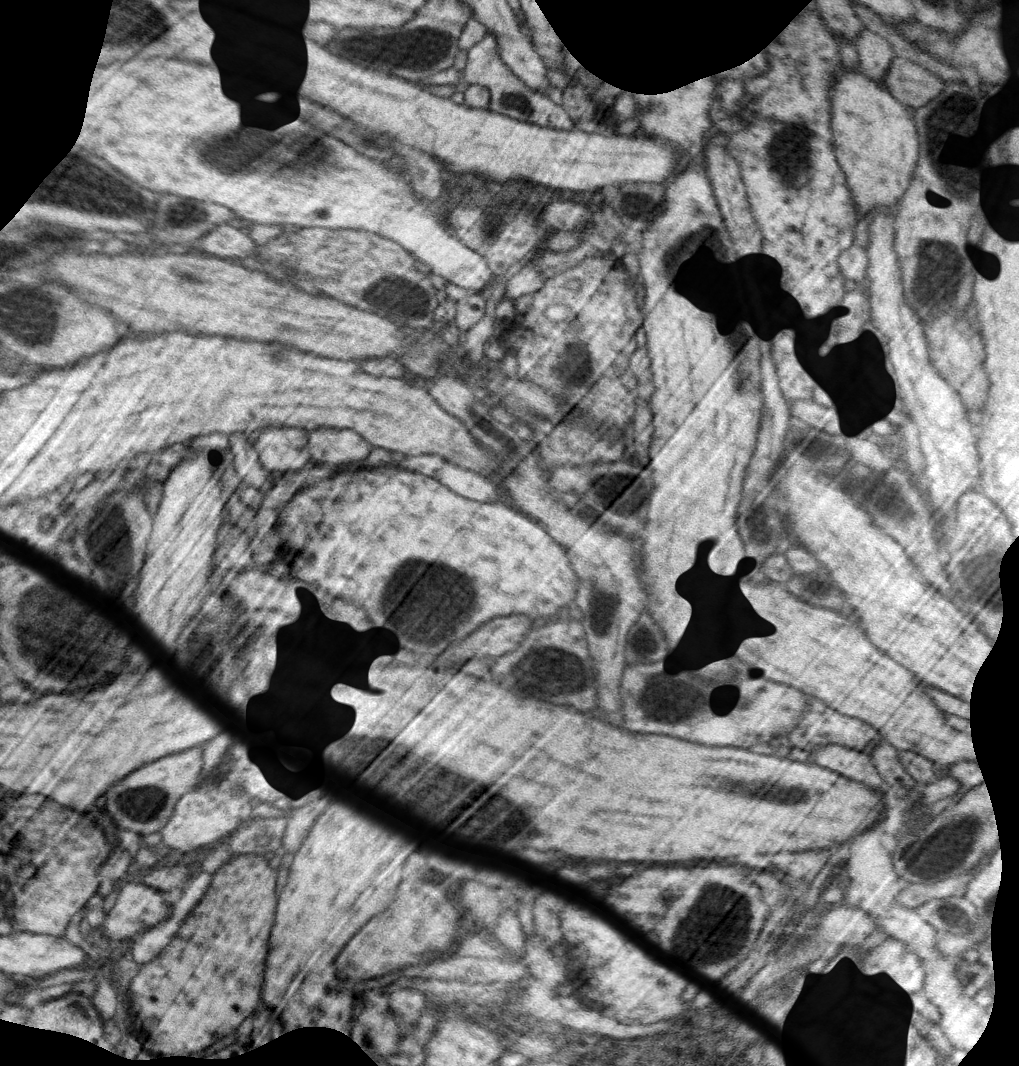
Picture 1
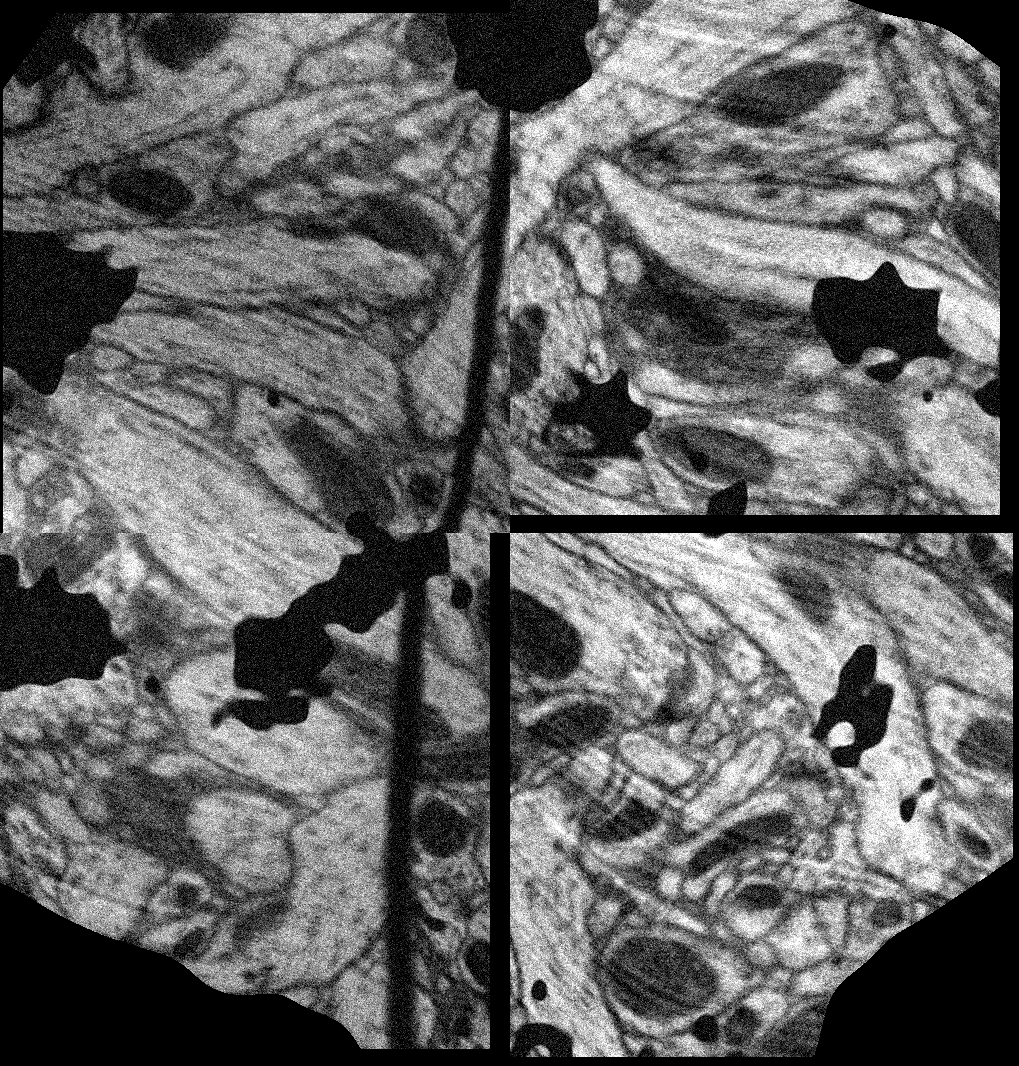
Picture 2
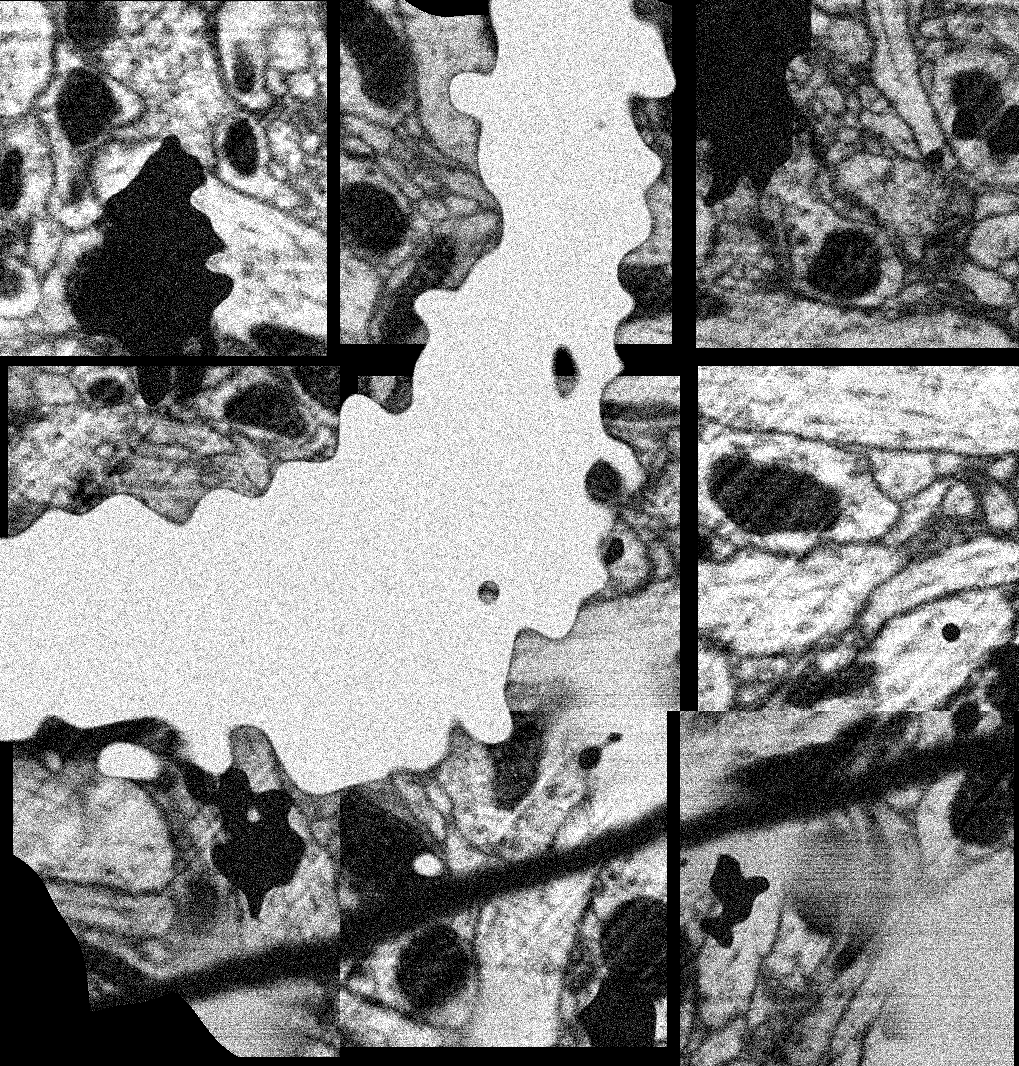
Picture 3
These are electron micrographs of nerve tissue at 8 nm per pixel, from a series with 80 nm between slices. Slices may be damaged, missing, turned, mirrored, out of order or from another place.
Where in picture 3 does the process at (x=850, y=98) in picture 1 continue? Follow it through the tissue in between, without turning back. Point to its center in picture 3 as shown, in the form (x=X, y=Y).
(x=743, y=928)

